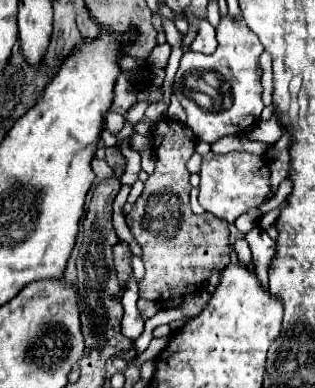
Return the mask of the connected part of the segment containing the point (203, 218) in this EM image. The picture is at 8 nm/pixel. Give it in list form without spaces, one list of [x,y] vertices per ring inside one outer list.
[[[163,118],[153,128],[153,150],[159,150],[157,154],[157,168],[147,178],[145,190],[141,198],[133,204],[133,210],[125,216],[127,224],[131,228],[133,238],[143,248],[143,262],[145,262],[145,278],[139,282],[139,296],[153,300],[153,302],[167,302],[171,296],[187,296],[193,294],[213,272],[223,270],[229,264],[229,224],[225,220],[217,220],[209,212],[196,215],[189,208],[189,170],[185,168],[185,162],[195,152],[197,138],[189,128],[177,120]]]

